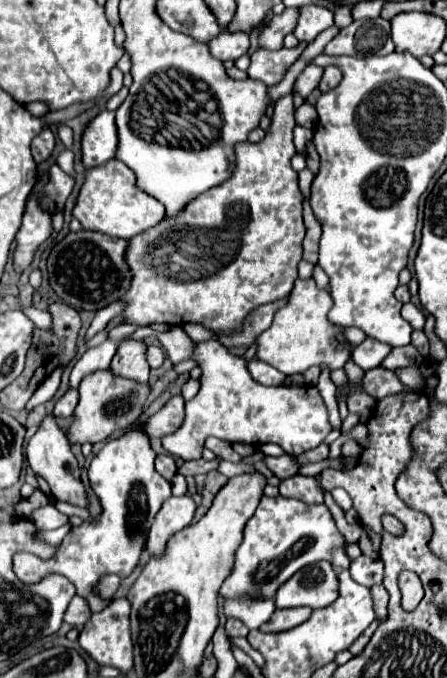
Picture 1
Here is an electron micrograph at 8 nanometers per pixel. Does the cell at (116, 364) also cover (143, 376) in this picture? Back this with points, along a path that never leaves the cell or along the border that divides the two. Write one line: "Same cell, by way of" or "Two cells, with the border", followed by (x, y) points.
Same cell, by way of (129, 372)

